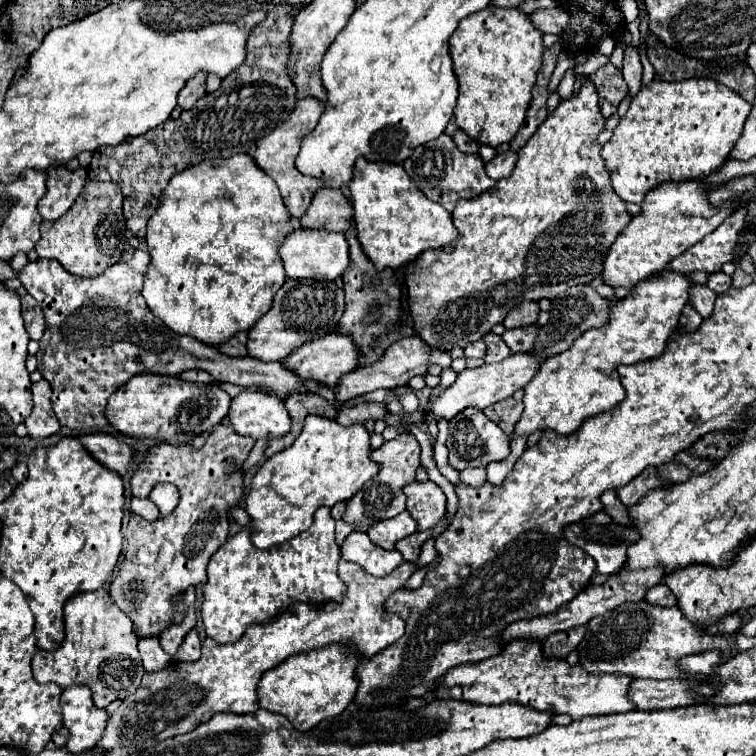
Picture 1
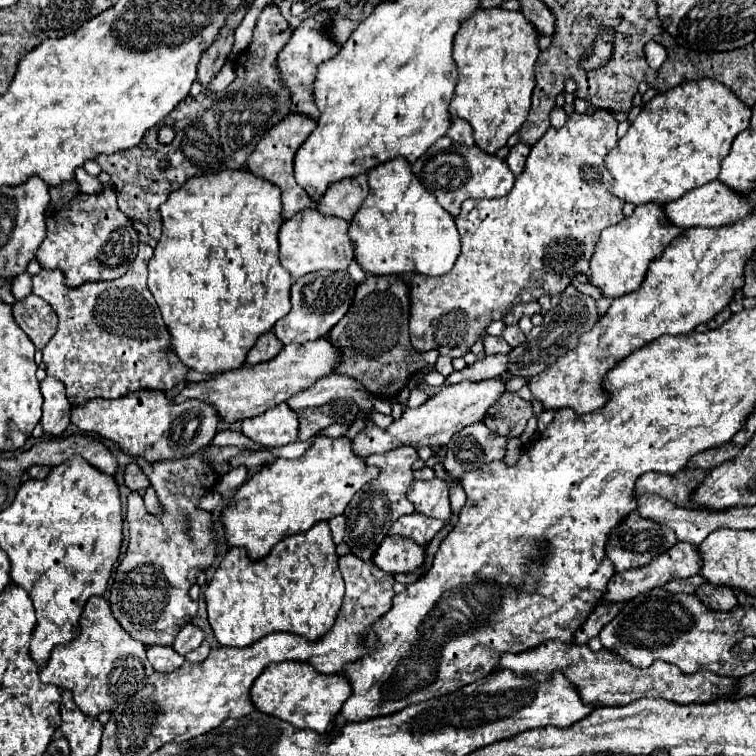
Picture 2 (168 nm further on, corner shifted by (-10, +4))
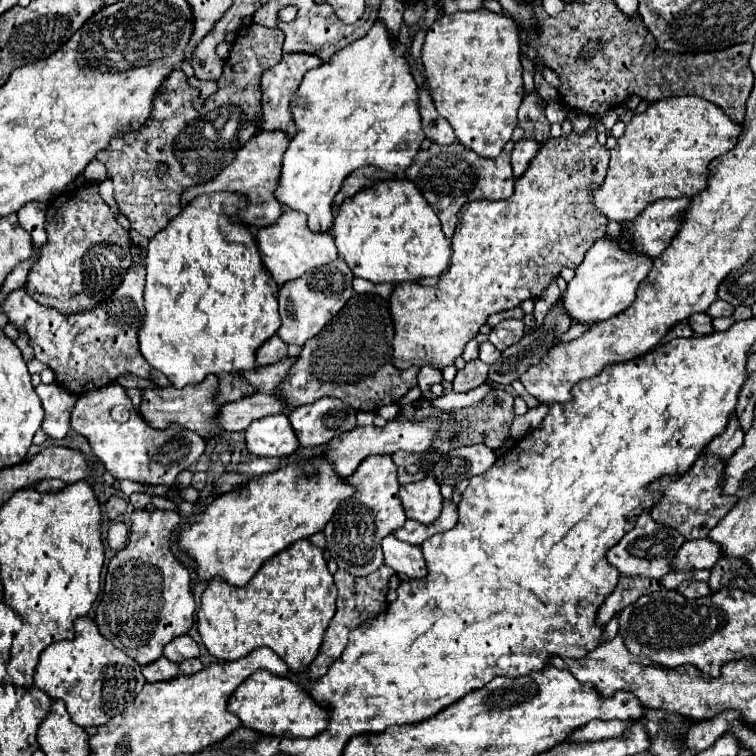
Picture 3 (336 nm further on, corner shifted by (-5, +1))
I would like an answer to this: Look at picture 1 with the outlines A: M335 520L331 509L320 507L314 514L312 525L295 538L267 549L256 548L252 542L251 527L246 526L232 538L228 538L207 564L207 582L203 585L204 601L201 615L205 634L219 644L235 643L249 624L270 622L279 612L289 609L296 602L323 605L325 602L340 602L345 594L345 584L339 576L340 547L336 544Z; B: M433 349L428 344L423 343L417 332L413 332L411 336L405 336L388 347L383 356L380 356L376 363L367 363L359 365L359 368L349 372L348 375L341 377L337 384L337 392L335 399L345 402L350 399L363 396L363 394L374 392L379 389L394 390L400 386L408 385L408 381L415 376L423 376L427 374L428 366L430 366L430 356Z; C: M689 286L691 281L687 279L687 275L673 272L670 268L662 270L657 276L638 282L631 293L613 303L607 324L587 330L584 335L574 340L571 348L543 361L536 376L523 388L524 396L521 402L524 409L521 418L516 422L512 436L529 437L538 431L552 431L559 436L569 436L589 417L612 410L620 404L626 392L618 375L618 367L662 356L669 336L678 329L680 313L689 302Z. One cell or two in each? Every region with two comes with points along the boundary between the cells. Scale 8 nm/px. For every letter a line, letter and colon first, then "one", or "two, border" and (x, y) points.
A: one
B: one
C: one

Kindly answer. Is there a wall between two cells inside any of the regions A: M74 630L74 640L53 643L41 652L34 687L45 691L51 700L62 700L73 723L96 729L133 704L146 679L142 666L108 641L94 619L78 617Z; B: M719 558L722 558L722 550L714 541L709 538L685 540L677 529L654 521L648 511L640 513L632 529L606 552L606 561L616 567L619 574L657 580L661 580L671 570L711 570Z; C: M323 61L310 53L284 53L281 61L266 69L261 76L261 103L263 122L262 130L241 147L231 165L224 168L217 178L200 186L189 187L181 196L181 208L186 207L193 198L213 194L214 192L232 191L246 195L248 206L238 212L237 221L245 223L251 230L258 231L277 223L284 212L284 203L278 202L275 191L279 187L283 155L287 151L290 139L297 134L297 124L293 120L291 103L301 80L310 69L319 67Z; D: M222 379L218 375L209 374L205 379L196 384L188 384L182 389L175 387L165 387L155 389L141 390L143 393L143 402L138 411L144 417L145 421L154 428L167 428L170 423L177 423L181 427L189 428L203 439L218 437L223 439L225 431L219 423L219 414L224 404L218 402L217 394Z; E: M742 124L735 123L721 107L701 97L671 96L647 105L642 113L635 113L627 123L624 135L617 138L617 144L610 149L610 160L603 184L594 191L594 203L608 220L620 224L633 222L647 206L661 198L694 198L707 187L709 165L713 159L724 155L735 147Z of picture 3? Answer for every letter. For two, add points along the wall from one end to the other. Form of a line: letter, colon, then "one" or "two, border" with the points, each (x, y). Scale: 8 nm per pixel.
A: one
B: two, border (685, 540), (669, 561), (669, 566), (672, 569)
C: two, border (262, 130), (279, 129), (289, 140)
D: one
E: one

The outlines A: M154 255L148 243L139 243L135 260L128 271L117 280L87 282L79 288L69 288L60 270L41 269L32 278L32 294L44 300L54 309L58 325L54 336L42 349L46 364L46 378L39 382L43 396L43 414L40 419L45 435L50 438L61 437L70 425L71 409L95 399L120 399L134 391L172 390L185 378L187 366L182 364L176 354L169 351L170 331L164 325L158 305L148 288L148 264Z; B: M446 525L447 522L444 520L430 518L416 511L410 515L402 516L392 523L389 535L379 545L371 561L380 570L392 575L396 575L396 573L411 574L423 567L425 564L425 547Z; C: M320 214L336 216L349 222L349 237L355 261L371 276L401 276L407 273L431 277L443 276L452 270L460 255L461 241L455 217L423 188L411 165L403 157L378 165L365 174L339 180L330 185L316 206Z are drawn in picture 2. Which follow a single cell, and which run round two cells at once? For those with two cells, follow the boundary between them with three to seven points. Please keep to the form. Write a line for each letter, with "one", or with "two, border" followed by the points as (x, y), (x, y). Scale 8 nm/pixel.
A: two, border (47, 375), (59, 379), (64, 384), (67, 400), (73, 405)
B: two, border (389, 535), (410, 537), (424, 547)
C: two, border (367, 173), (368, 193), (352, 218), (348, 221)

